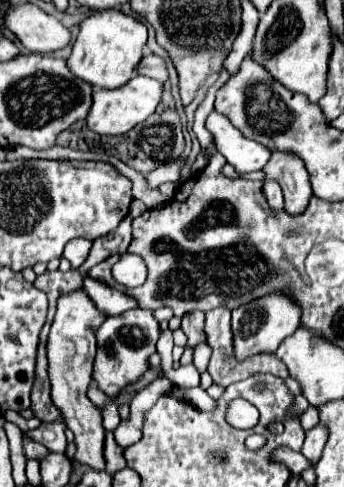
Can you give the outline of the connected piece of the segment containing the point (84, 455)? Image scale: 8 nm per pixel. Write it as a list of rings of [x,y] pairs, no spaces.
[[[77,291],[73,295],[63,295],[57,301],[57,315],[51,325],[49,343],[47,343],[47,359],[49,359],[49,379],[51,379],[51,399],[61,409],[67,427],[75,433],[75,457],[73,461],[87,465],[93,471],[105,471],[103,457],[103,439],[105,429],[101,425],[101,409],[95,407],[87,393],[93,373],[95,361],[95,331],[105,321],[85,291]]]

